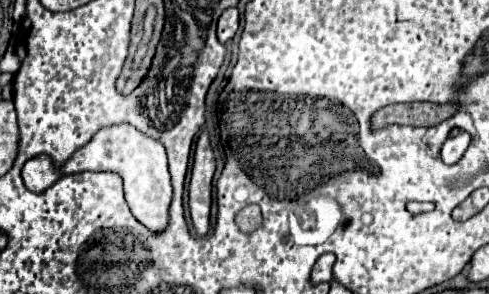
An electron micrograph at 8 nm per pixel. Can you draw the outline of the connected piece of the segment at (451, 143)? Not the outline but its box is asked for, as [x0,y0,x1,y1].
[441,132,471,164]

